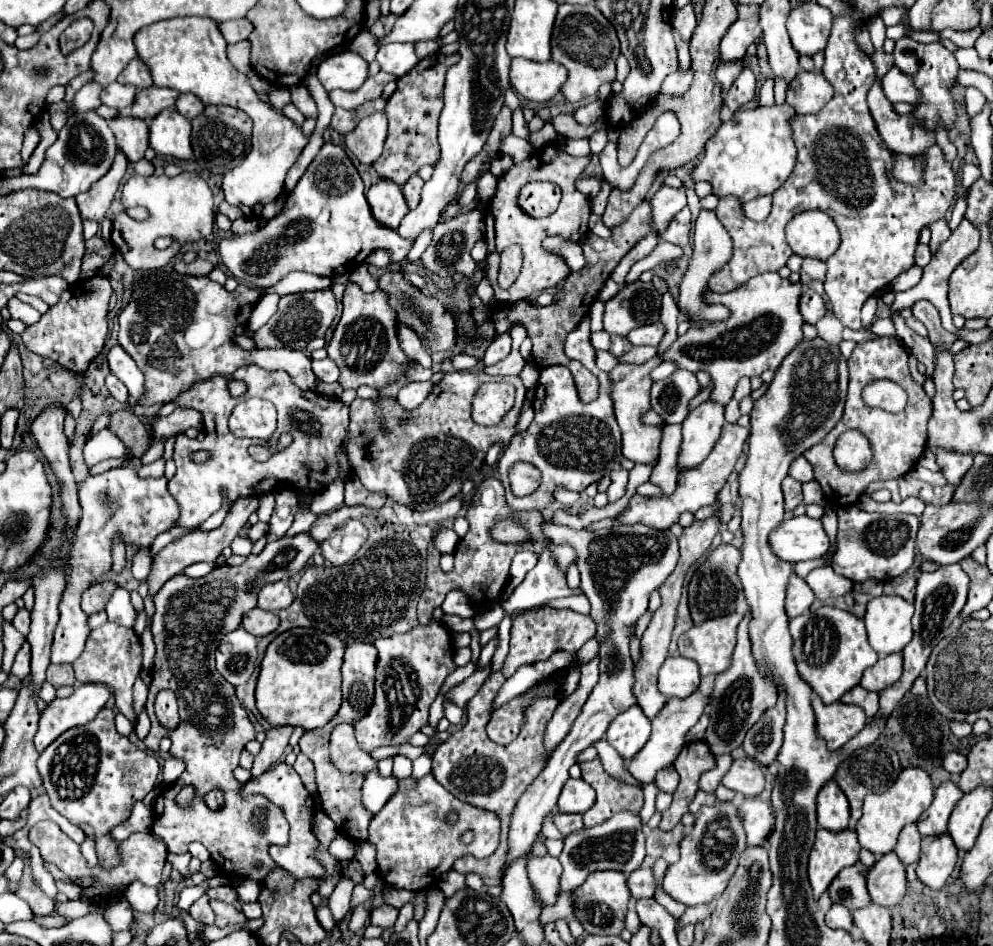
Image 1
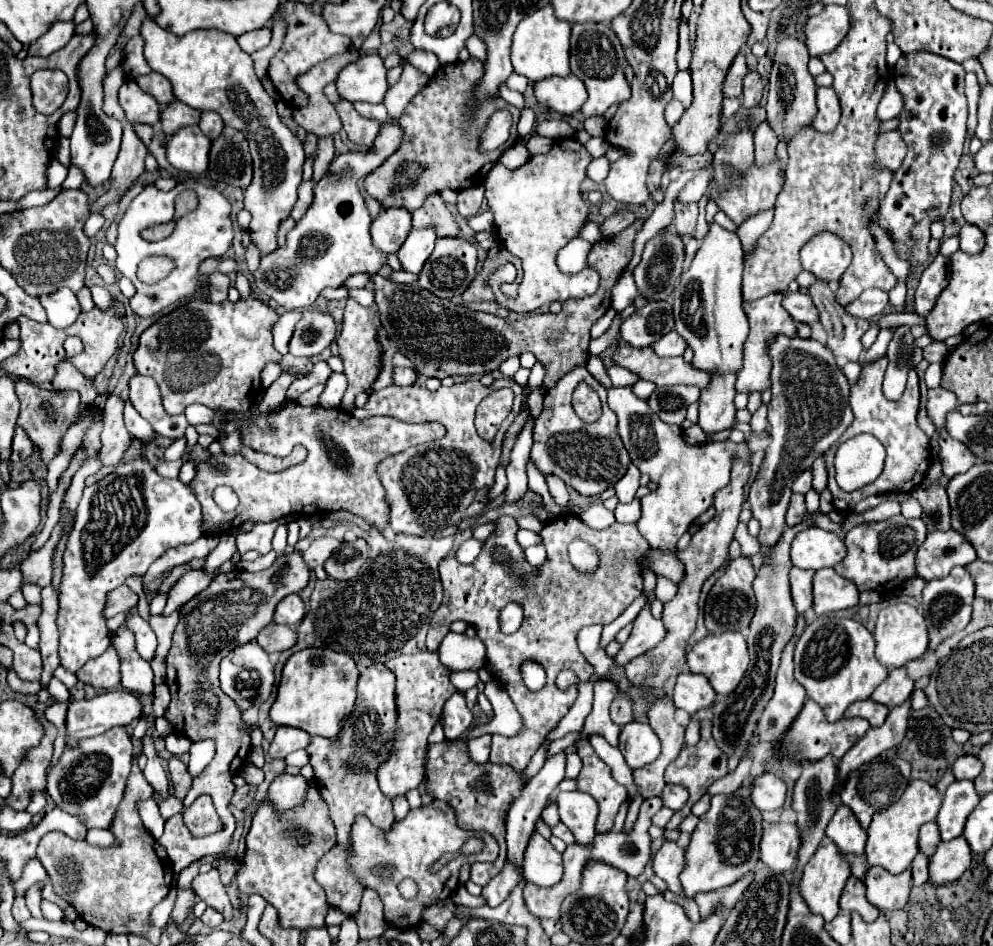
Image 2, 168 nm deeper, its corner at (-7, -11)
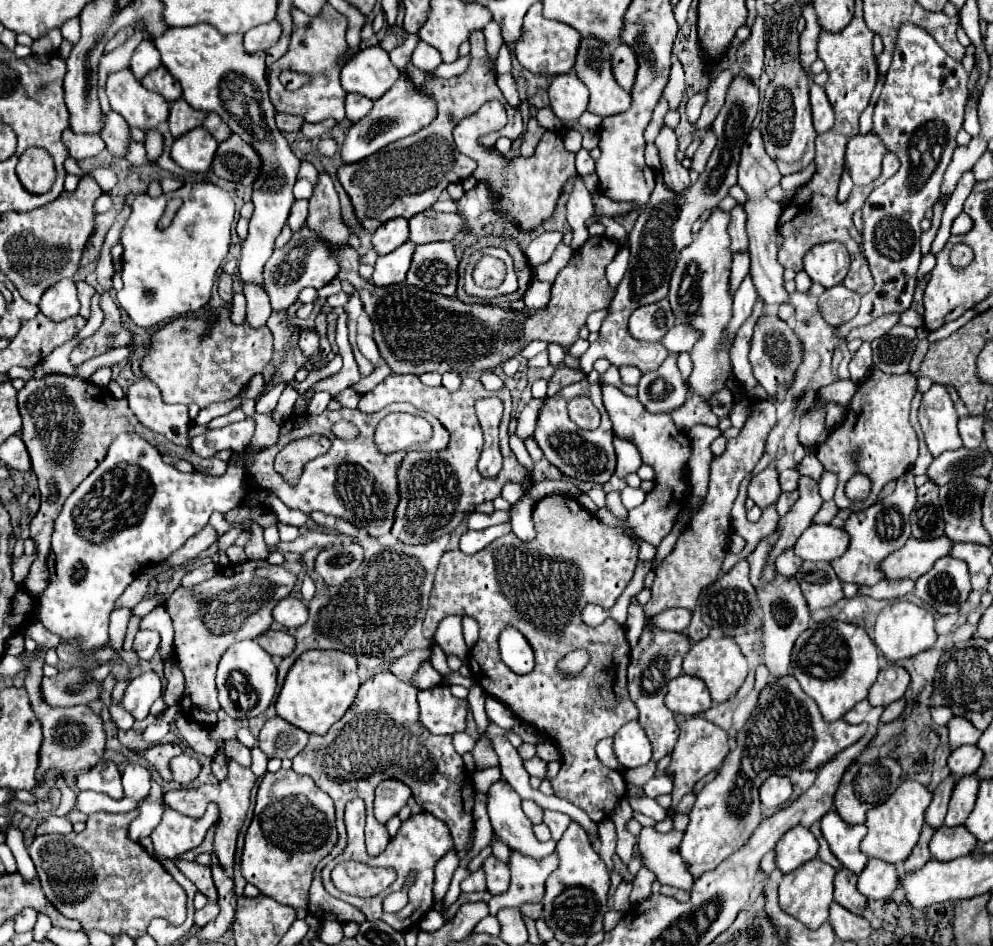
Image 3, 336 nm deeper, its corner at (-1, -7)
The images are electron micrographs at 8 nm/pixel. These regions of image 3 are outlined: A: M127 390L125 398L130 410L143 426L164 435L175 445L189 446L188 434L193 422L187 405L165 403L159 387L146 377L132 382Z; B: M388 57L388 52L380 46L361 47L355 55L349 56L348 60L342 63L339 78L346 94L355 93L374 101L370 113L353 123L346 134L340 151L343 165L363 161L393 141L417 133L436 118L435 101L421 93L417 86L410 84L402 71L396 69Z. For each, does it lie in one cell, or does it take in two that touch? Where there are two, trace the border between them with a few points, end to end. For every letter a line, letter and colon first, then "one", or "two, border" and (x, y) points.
A: one
B: two, border (401, 72), (391, 87), (374, 102)

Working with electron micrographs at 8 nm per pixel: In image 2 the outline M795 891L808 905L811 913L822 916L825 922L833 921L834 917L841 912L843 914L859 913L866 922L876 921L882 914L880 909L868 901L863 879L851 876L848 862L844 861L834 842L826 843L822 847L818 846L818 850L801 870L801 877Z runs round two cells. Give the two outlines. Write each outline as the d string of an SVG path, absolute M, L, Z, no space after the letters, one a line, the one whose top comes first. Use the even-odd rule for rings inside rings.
M834 842L826 843L822 847L818 846L818 850L801 870L801 877L797 882L795 891L801 896L801 900L808 905L811 913L816 914L816 916L822 916L825 922L833 921L834 917L841 913L839 899L850 876L851 869L848 862L844 861Z
M854 876L848 877L846 881L839 899L839 906L843 914L859 913L866 922L876 921L882 914L880 909L868 901L863 879L857 879Z

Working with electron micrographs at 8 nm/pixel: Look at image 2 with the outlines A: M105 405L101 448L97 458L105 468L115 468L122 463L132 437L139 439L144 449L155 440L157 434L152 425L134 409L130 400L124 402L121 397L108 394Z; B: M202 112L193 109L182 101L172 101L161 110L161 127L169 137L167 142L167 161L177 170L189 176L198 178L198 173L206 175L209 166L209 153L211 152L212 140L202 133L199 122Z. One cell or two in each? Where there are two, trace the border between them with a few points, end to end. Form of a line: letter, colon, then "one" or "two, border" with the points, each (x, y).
A: two, border (125, 402), (122, 418), (125, 429), (132, 436)
B: two, border (198, 126), (193, 124), (188, 127), (181, 127), (169, 138)

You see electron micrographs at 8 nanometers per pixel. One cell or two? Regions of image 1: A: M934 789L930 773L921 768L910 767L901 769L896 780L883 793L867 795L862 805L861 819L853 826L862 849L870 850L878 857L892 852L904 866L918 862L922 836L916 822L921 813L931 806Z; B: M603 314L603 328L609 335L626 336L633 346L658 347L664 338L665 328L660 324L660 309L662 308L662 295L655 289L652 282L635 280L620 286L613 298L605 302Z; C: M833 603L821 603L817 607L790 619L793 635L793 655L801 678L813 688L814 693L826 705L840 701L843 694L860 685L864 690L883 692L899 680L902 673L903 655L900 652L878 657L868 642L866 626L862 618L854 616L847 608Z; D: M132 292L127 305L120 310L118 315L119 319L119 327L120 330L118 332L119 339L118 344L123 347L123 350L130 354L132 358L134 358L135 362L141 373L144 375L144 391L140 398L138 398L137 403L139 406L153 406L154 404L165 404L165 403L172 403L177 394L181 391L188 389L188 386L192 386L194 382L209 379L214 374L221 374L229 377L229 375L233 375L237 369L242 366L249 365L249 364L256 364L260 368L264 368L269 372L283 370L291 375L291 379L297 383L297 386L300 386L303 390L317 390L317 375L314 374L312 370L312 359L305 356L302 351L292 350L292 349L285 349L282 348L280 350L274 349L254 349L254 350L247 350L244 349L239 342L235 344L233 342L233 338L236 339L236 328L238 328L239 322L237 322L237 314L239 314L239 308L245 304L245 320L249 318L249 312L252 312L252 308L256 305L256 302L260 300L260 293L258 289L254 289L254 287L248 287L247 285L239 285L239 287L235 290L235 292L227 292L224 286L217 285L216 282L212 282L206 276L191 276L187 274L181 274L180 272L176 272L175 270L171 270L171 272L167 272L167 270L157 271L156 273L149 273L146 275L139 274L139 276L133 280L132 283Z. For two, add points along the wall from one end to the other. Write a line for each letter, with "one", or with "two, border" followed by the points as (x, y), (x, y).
A: two, border (915, 823), (908, 824), (898, 834), (892, 851)
B: two, border (659, 321), (640, 325), (631, 329), (625, 335)
C: two, border (878, 657), (875, 663), (863, 671), (859, 680), (860, 684)
D: one

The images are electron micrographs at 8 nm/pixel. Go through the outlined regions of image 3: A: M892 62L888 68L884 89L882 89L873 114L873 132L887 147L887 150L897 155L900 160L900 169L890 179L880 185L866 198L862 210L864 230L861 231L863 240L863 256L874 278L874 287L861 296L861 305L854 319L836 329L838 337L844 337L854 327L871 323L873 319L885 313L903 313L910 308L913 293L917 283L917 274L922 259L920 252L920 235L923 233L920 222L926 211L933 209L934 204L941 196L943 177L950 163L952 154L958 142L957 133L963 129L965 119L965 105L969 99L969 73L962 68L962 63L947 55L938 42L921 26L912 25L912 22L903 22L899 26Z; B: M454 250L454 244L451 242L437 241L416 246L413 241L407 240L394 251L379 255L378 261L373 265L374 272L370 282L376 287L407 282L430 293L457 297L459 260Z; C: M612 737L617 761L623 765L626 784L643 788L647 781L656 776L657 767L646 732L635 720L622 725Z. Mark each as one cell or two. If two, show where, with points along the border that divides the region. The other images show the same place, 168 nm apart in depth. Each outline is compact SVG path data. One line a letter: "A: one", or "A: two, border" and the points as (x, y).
A: one
B: two, border (417, 246), (411, 256), (405, 277), (406, 281)
C: two, border (652, 760), (632, 768), (623, 768)

